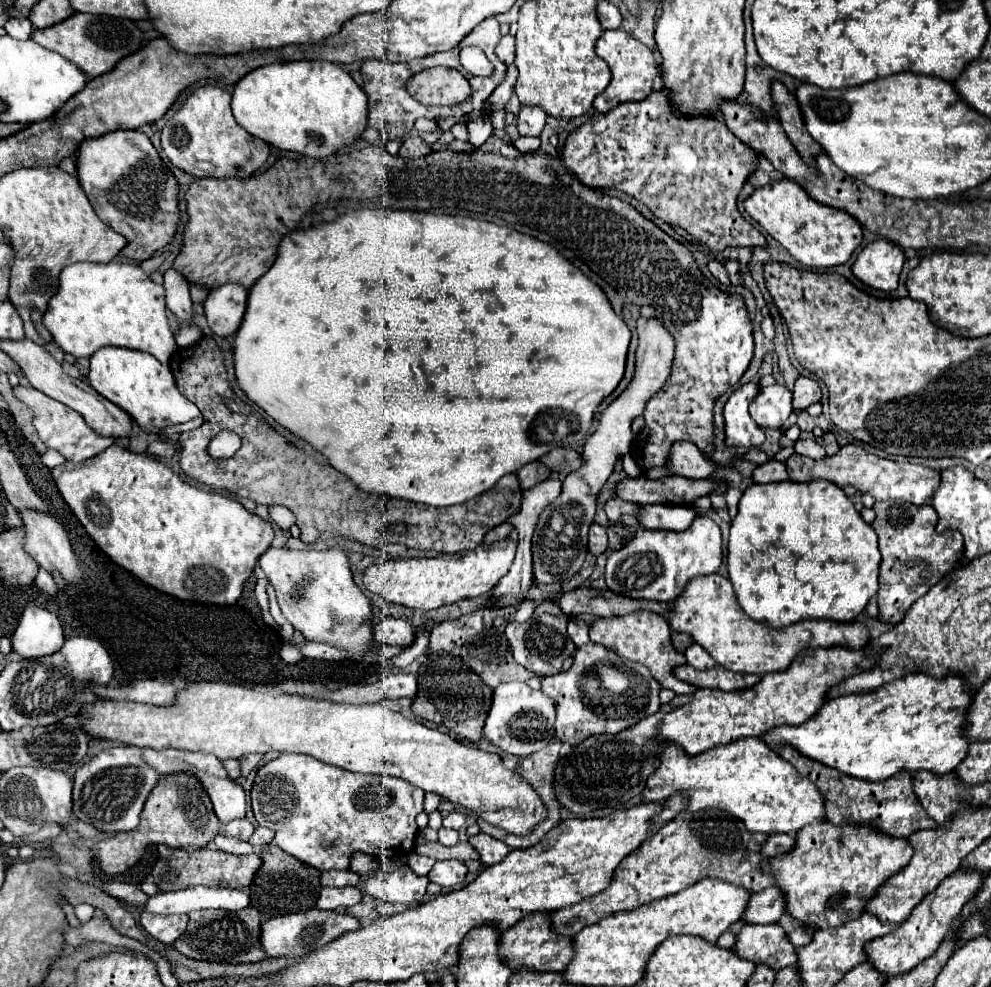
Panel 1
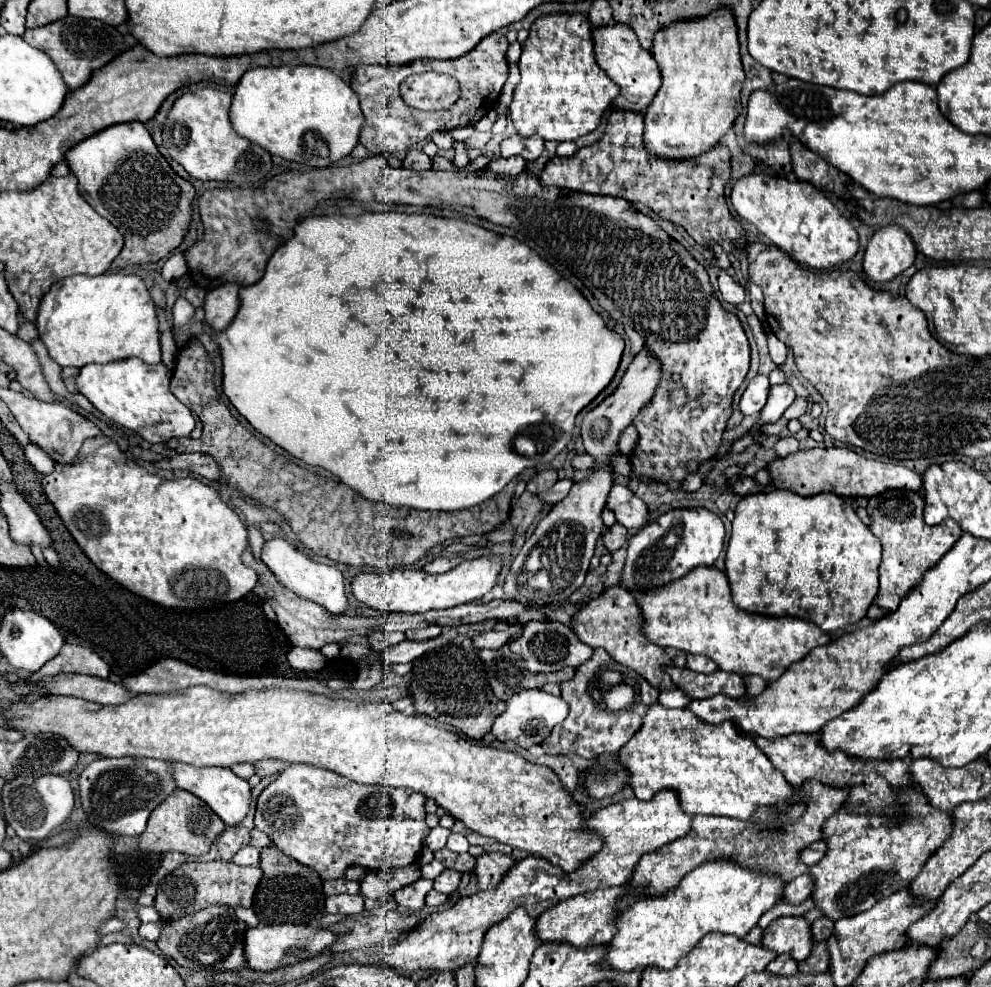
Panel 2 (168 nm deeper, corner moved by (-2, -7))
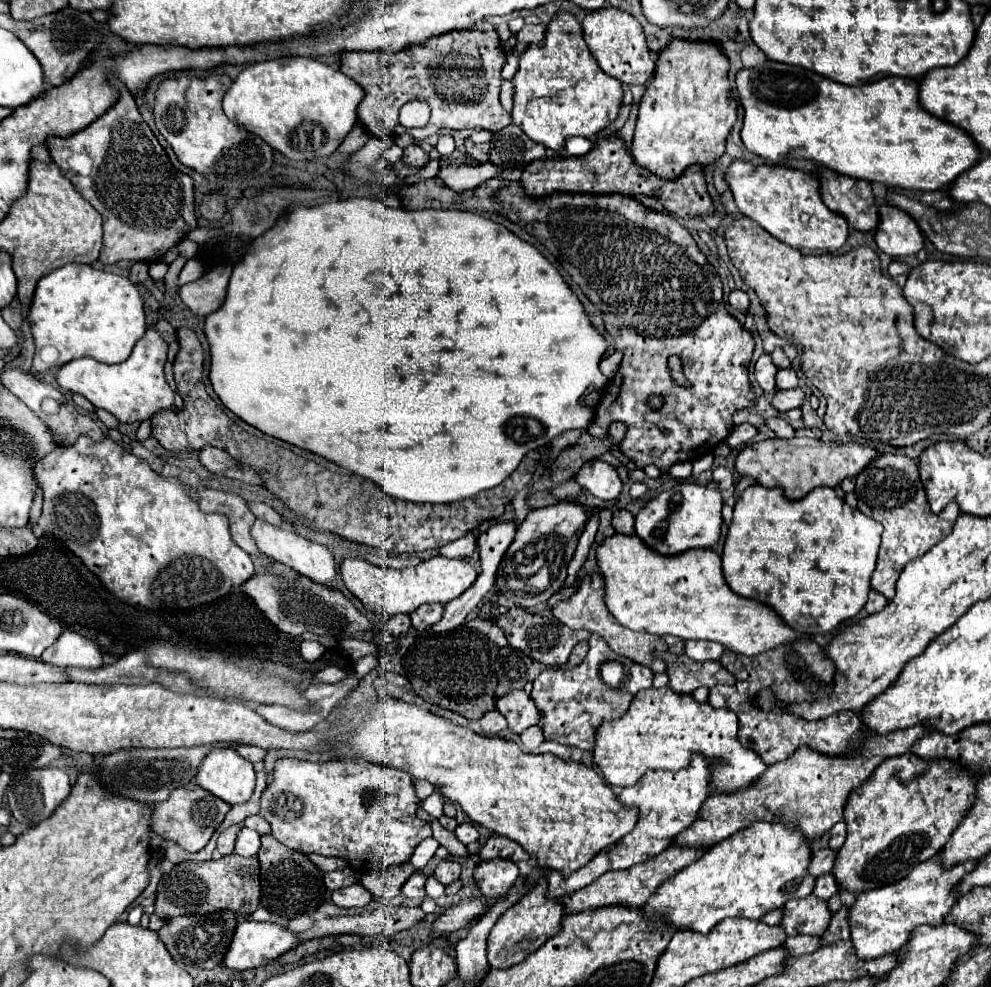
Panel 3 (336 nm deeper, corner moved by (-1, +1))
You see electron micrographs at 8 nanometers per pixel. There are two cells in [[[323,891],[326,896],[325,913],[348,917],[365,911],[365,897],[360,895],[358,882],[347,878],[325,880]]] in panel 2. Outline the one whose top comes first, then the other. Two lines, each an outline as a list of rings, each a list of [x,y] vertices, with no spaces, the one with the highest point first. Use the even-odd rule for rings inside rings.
[[[338,878],[323,881],[324,895],[335,896],[335,894],[351,894],[360,893],[360,884],[347,878]]]
[[[360,893],[351,894],[335,894],[335,896],[327,896],[325,900],[325,913],[341,914],[343,916],[357,915],[365,911],[364,898]]]

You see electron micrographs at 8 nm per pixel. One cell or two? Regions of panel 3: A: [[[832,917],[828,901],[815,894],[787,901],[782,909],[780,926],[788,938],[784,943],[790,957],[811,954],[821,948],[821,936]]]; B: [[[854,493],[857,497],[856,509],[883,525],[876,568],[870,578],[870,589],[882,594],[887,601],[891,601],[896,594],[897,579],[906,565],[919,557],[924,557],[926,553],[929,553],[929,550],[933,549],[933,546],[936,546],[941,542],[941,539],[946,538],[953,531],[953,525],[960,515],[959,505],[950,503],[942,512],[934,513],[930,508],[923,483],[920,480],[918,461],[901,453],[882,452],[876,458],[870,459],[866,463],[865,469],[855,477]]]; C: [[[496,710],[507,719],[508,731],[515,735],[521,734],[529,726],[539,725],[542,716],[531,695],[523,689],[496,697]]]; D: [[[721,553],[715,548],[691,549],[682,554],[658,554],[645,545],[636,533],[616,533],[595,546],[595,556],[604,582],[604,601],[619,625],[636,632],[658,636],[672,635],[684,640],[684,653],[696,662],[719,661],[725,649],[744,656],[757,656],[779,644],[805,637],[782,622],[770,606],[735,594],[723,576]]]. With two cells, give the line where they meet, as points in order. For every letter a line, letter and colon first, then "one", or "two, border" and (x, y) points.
A: two, border (788, 937), (799, 933), (808, 933), (819, 937)
B: one
C: one
D: two, border (684, 640), (714, 640), (726, 648)

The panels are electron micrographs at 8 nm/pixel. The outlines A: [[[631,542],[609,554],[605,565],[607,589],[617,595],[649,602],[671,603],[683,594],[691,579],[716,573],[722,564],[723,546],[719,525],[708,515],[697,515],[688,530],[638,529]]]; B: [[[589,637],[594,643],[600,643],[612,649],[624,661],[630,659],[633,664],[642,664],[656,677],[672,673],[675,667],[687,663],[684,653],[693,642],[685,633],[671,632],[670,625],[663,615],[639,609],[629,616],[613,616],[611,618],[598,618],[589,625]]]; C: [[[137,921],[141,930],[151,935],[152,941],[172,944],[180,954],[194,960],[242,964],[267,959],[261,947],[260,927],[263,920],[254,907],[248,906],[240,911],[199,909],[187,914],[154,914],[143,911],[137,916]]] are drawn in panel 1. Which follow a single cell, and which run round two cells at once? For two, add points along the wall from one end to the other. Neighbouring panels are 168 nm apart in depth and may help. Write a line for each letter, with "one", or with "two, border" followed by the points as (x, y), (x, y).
A: one
B: two, border (671, 632), (671, 644), (683, 654)
C: two, border (187, 914), (188, 920), (185, 929), (173, 944)

